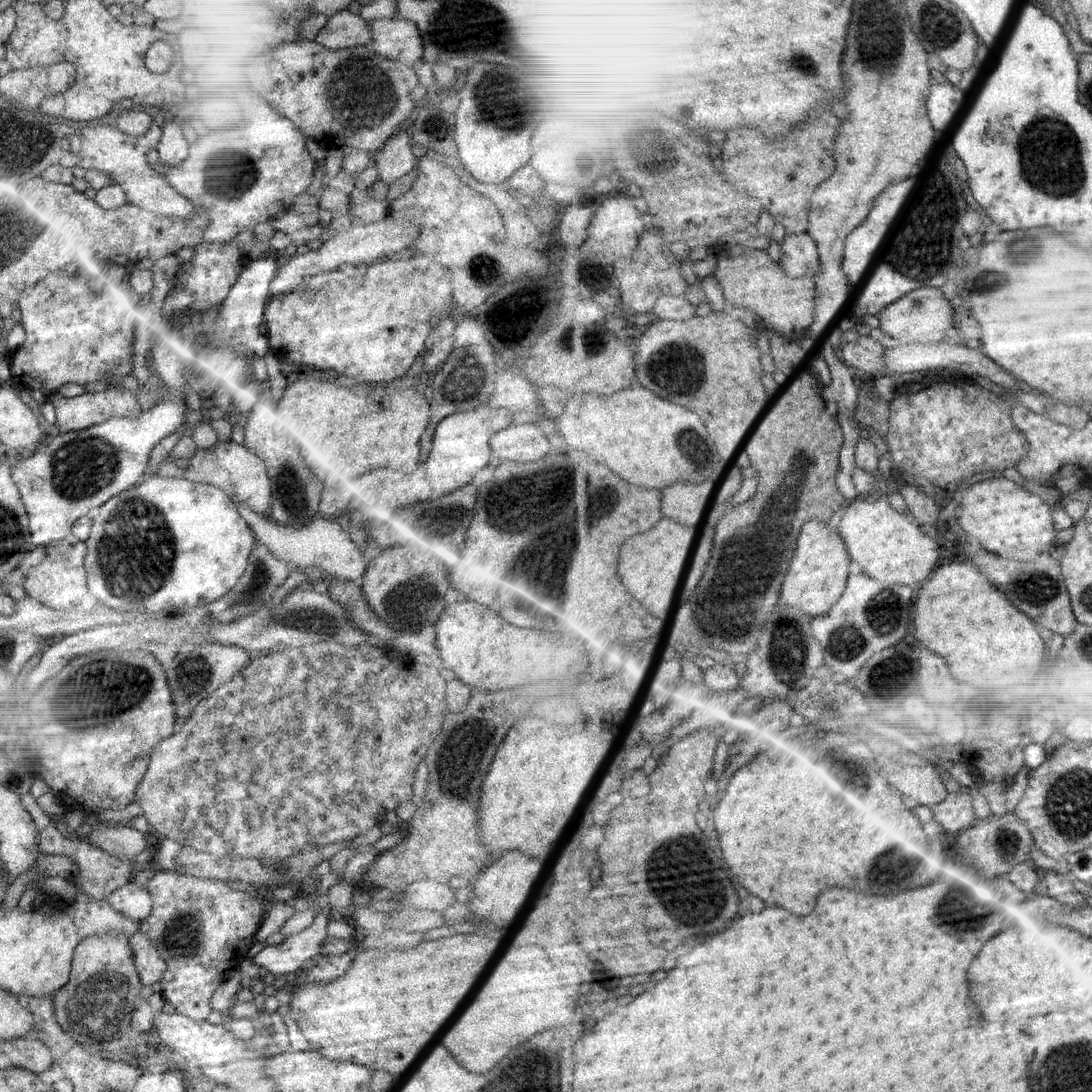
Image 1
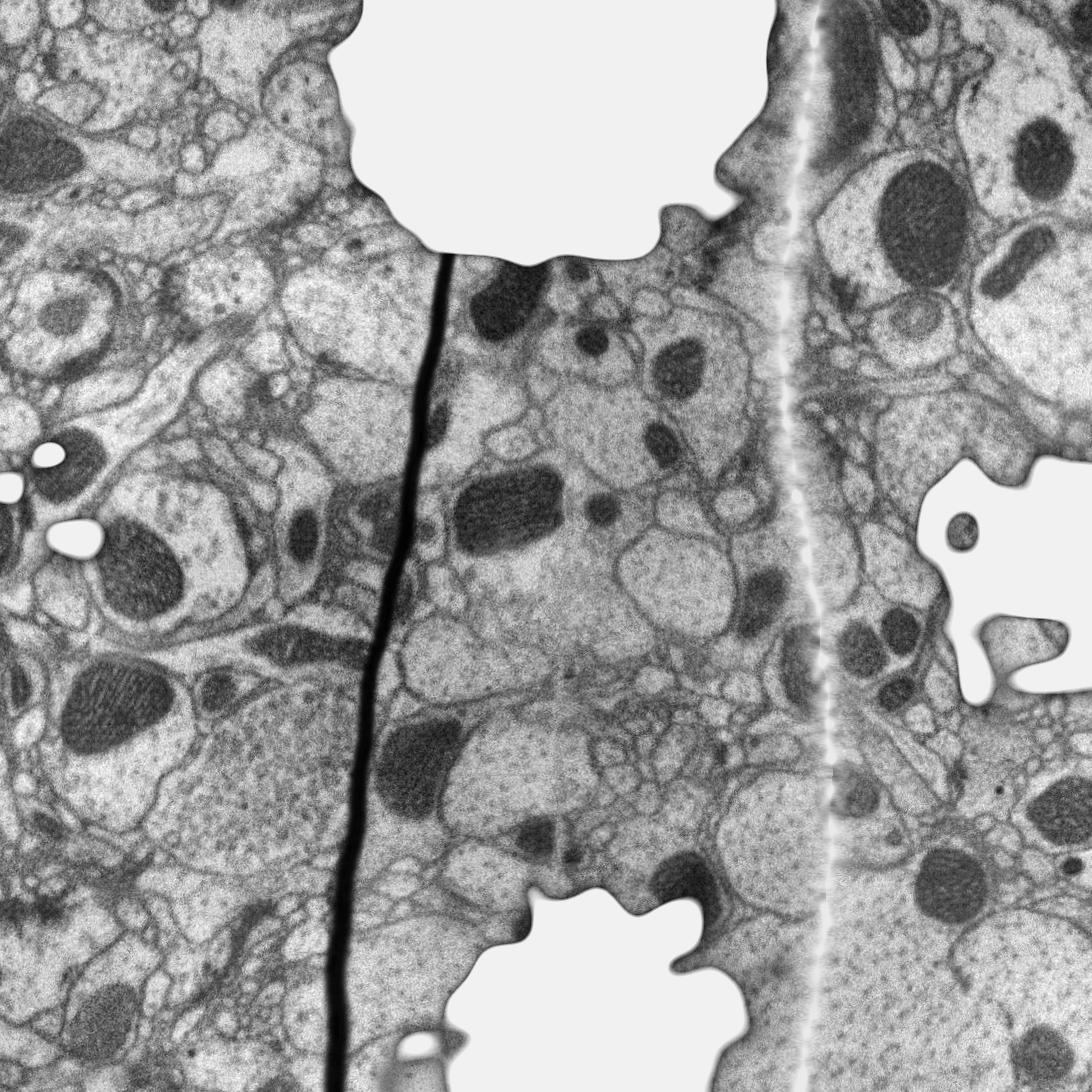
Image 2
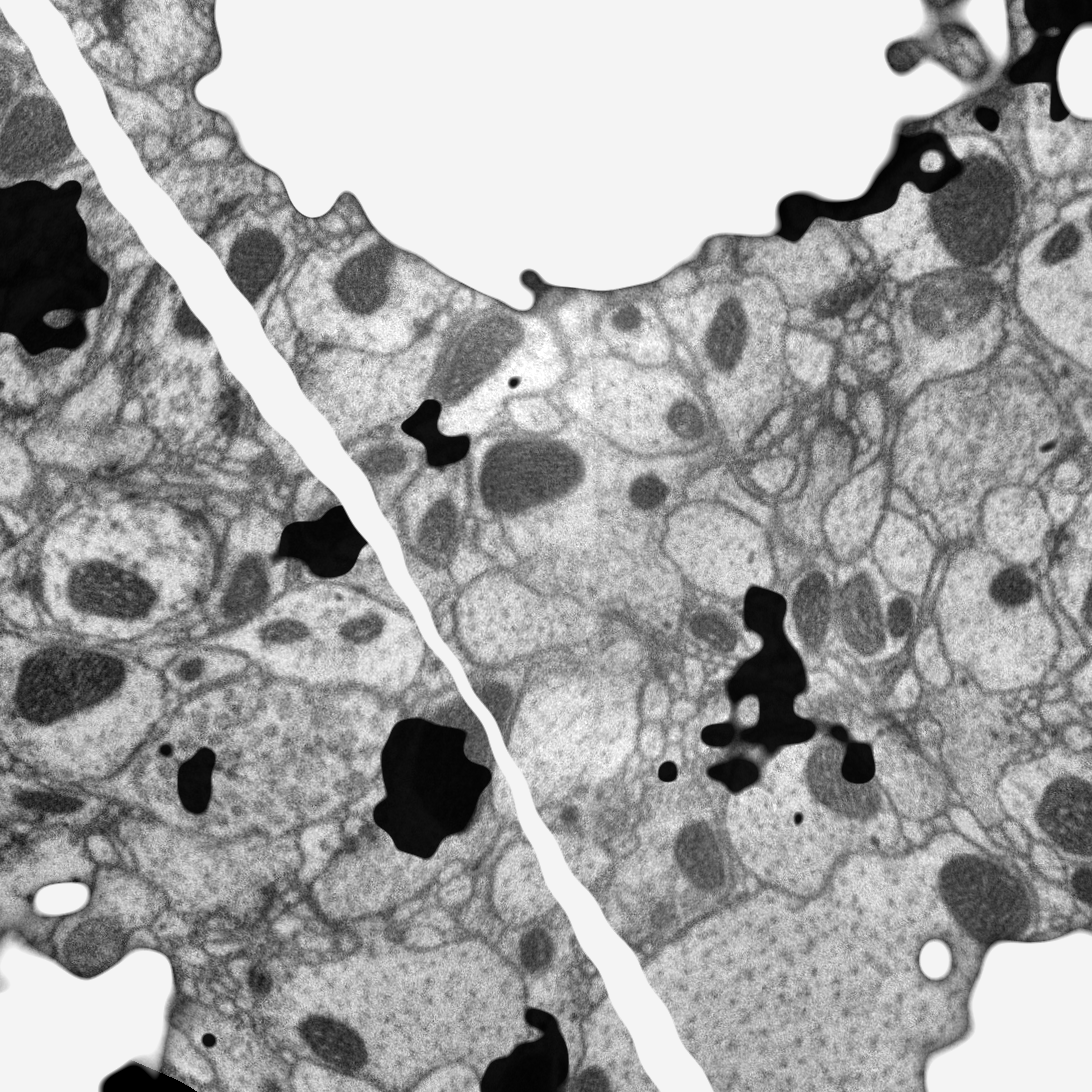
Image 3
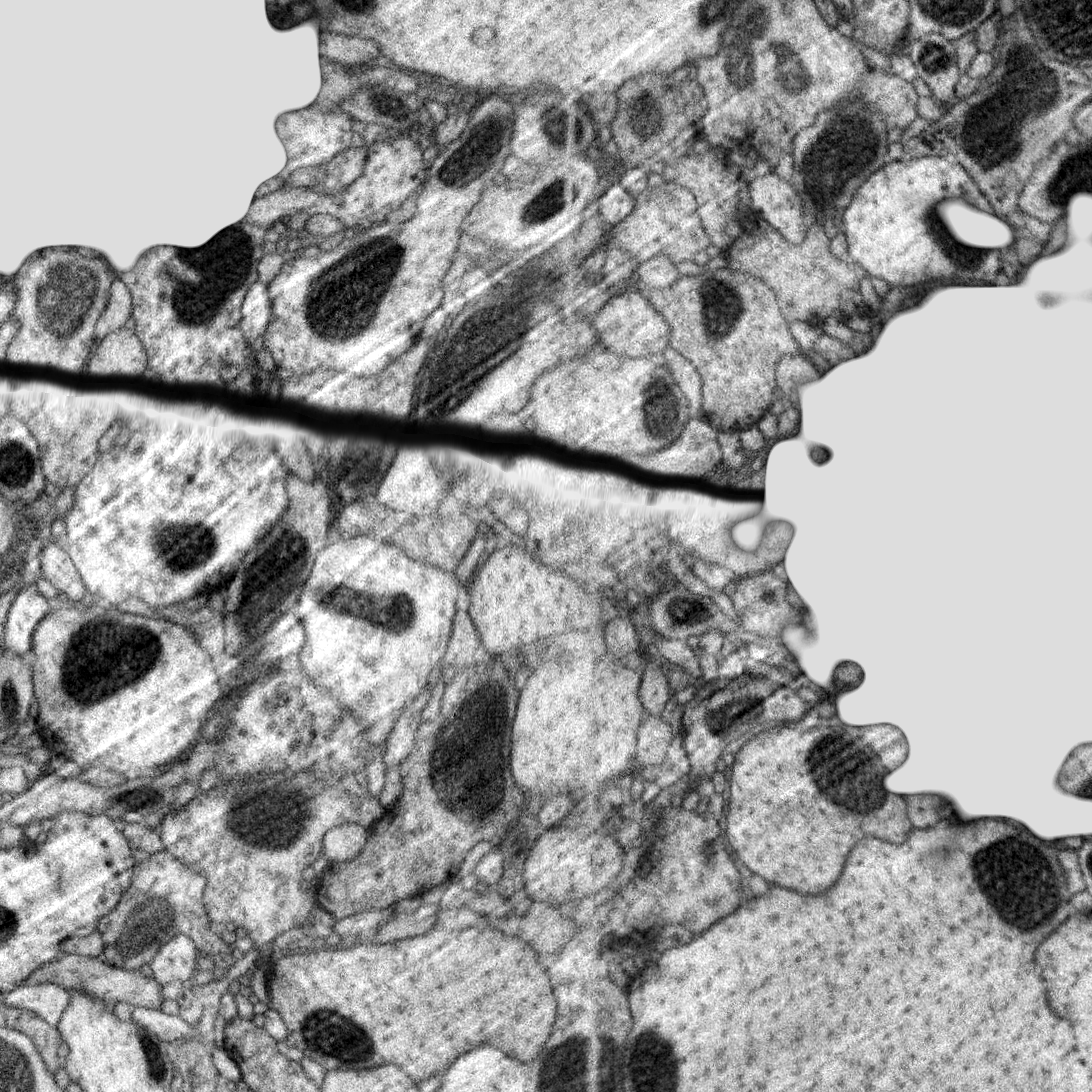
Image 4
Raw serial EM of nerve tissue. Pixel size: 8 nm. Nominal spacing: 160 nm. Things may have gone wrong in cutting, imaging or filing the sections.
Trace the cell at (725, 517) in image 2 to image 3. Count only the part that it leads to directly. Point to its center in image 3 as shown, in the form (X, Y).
(772, 477)

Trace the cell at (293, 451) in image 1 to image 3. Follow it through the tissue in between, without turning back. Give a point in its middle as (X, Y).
(254, 552)

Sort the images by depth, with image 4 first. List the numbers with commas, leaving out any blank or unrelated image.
4, 3, 2, 1

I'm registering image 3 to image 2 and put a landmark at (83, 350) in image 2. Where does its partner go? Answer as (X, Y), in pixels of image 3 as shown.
(56, 388)

